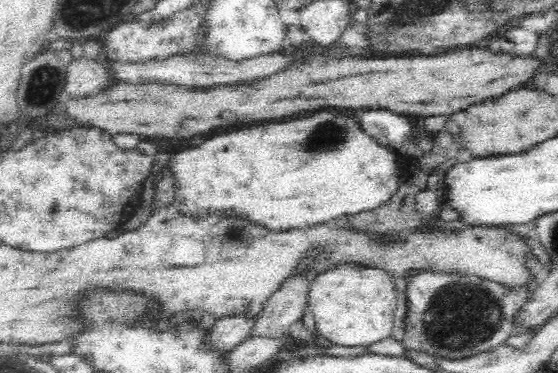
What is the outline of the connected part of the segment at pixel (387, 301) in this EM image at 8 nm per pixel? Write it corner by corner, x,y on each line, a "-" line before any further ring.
347,262
333,264
319,272
309,282
307,310
314,316
319,334
330,340
332,344
343,346
359,346
373,344
391,336
393,312
397,308
397,291
395,277
386,267
365,262

